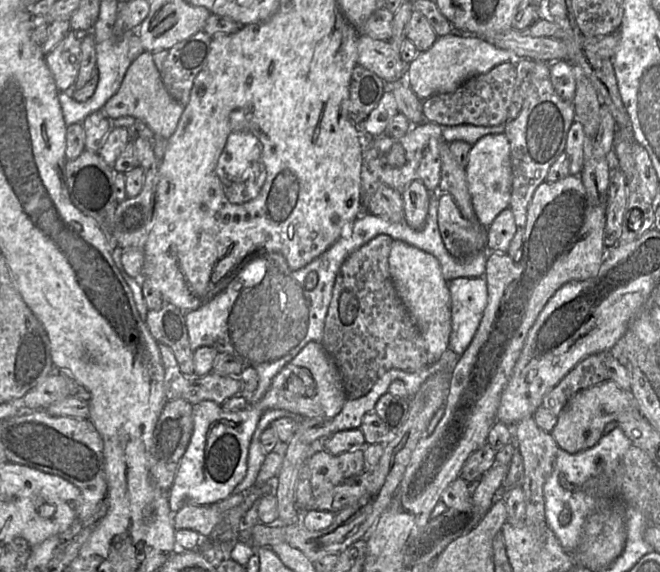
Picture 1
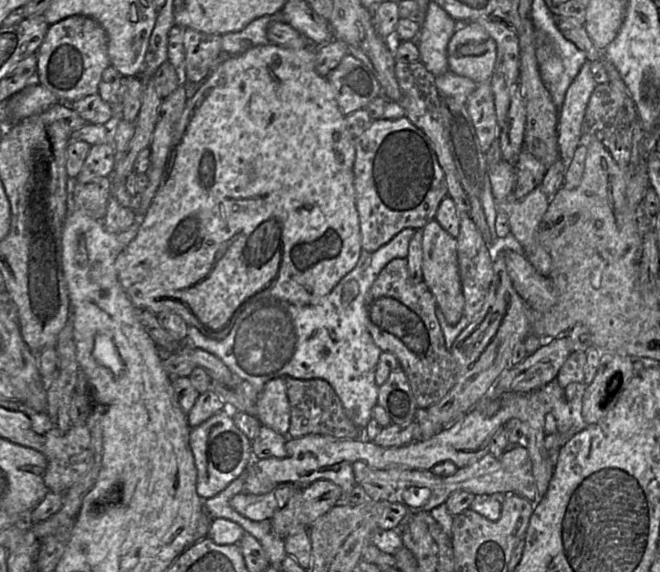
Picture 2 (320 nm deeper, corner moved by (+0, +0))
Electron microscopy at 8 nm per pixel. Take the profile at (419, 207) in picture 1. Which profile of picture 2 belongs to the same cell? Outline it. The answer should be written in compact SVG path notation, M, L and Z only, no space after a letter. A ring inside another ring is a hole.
M430 220L423 227L423 282L435 297L437 306L441 309L446 321L455 325L464 312L464 295L460 278L457 238L452 237L436 220Z

